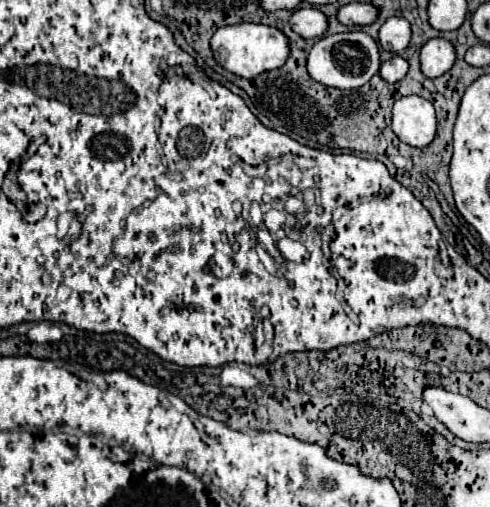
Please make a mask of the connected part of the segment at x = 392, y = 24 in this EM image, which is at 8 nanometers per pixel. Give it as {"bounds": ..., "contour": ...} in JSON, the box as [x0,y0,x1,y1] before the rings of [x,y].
{"bounds":[380,17,410,53],"contour":[[[390,17],[382,27],[380,27],[380,43],[386,51],[400,53],[408,47],[410,43],[410,23],[402,17]]]}

